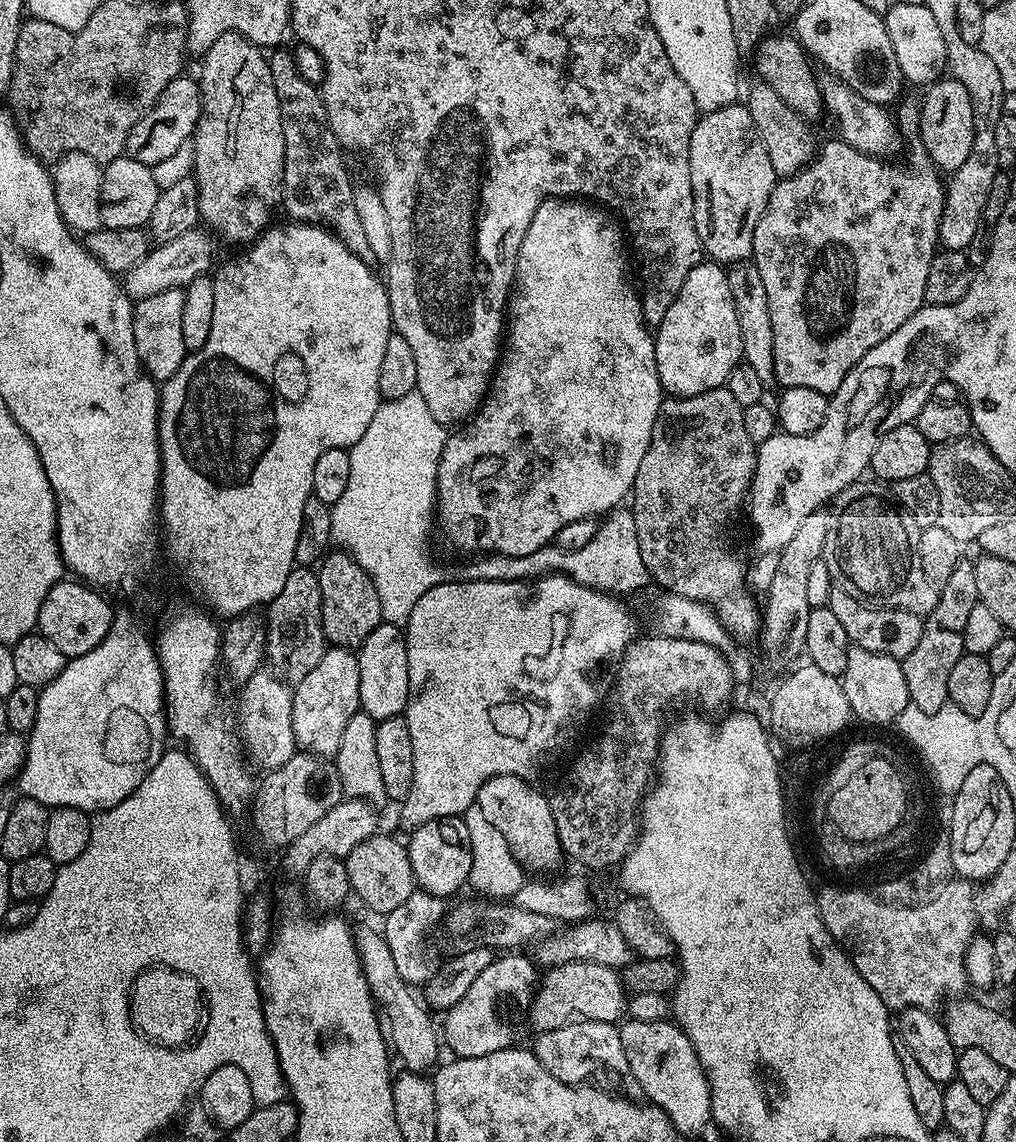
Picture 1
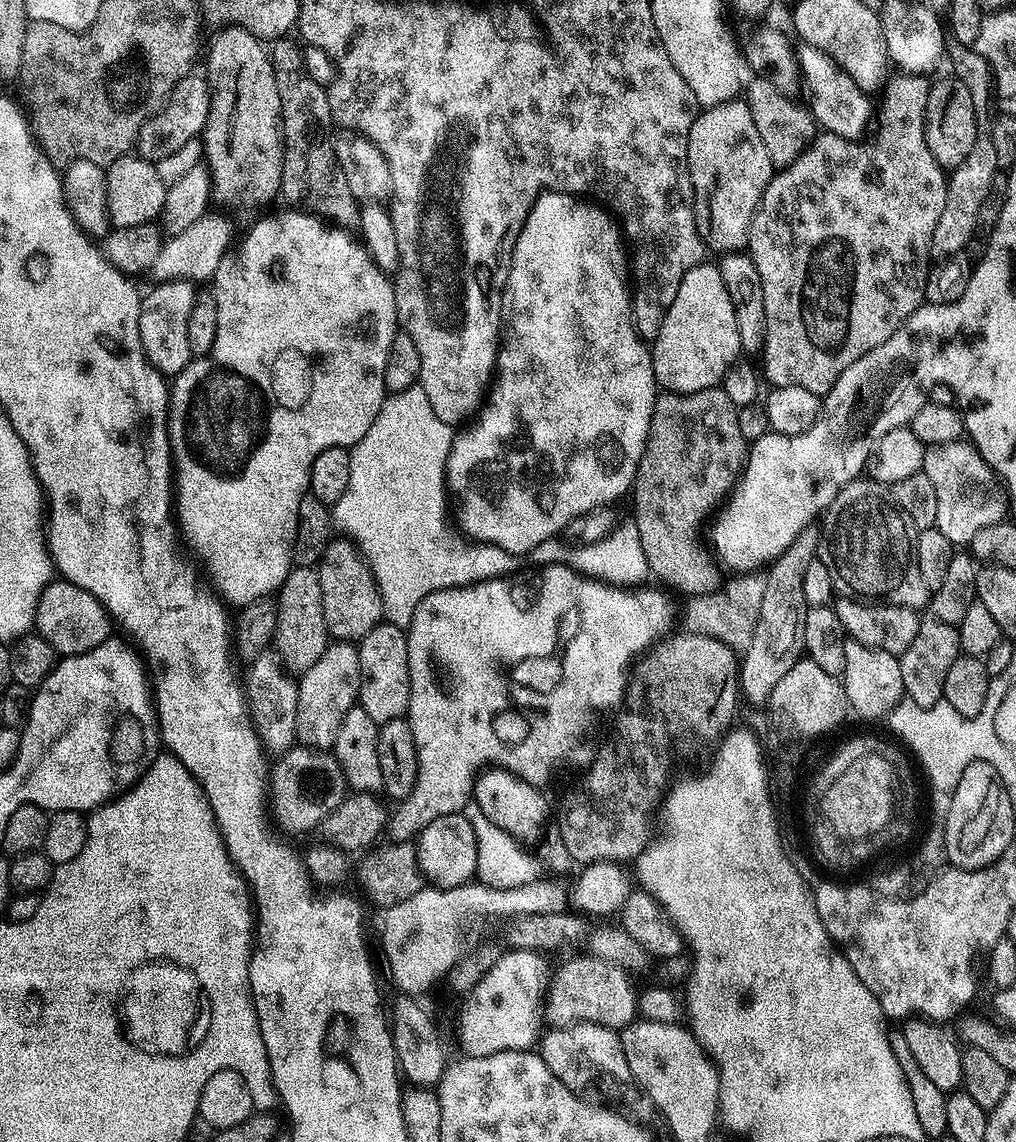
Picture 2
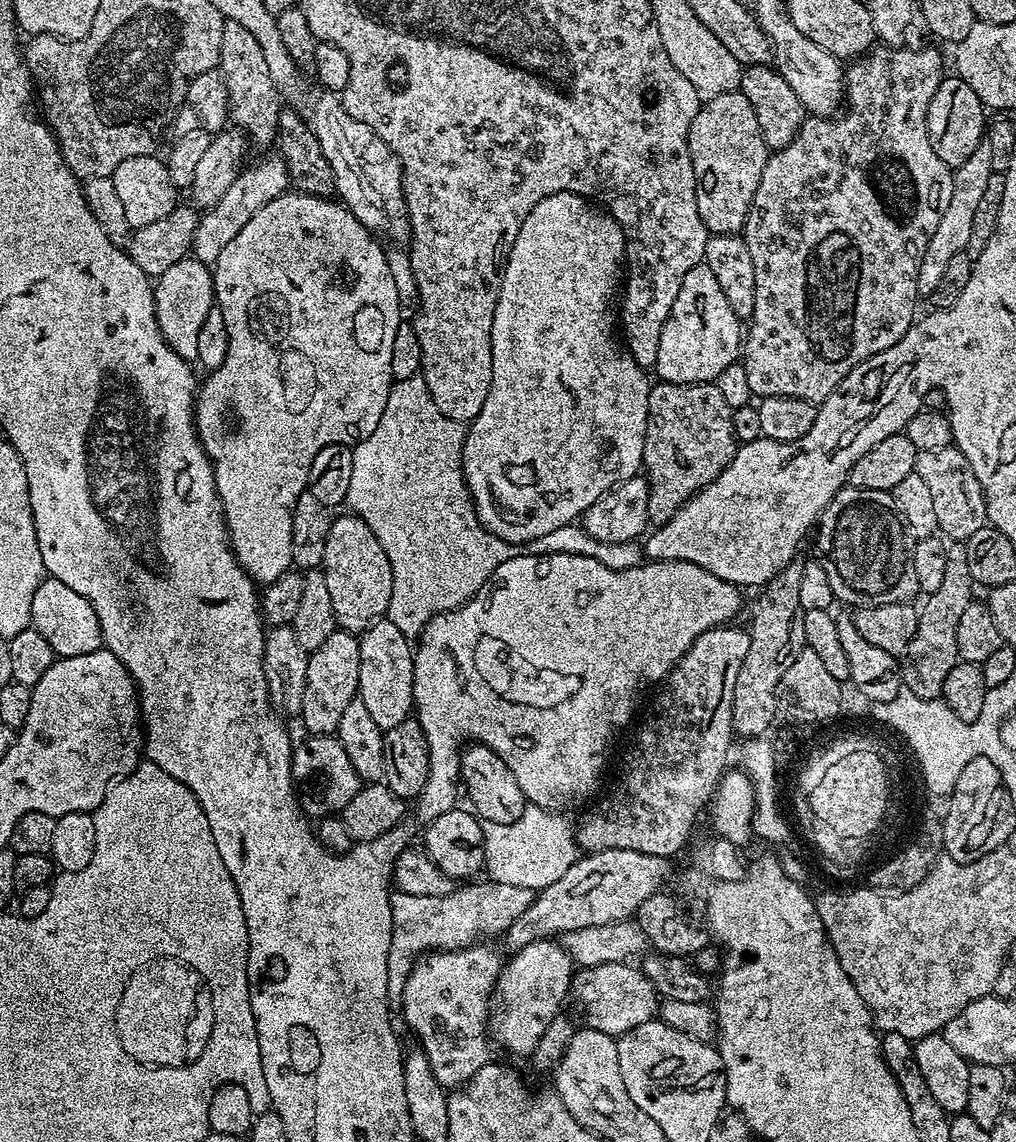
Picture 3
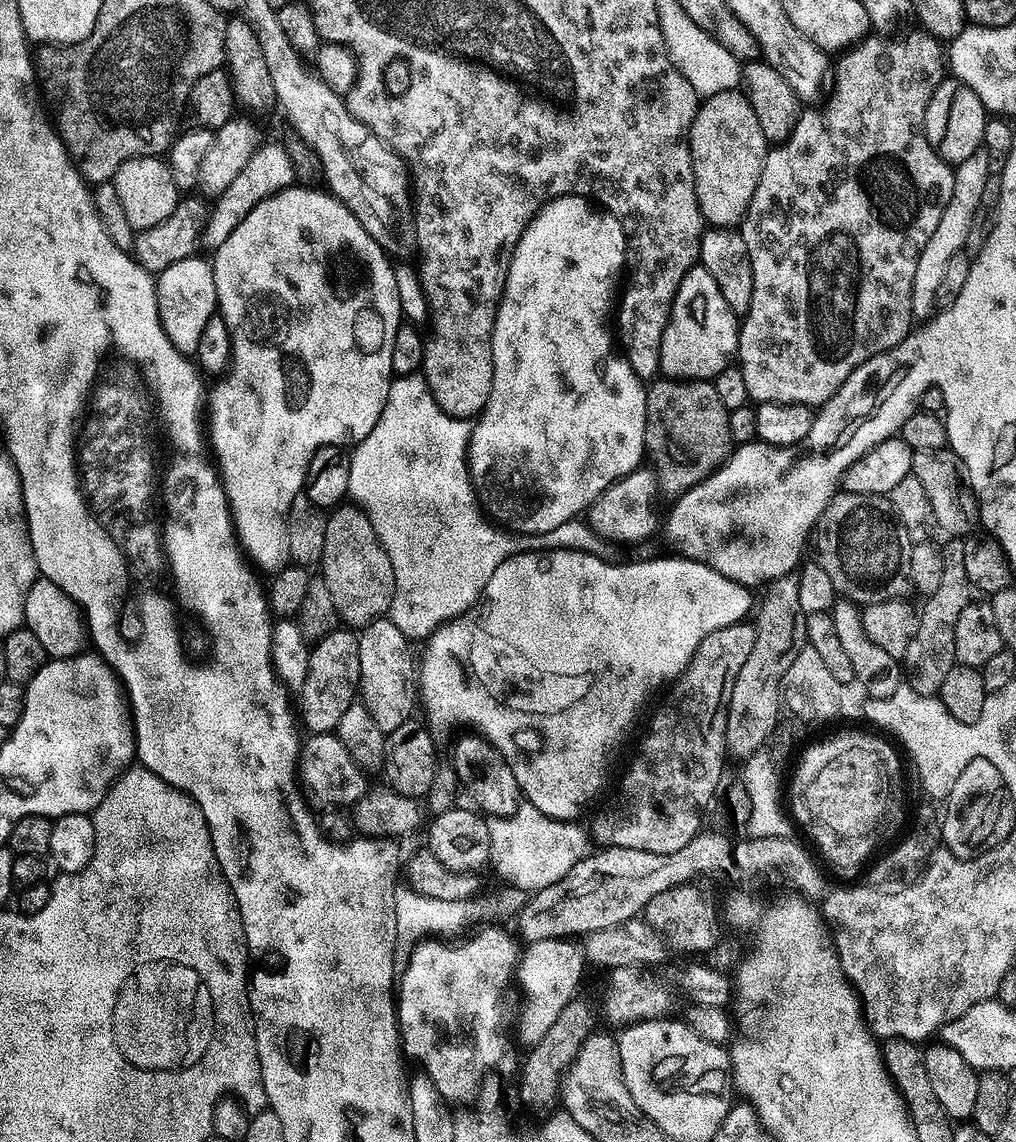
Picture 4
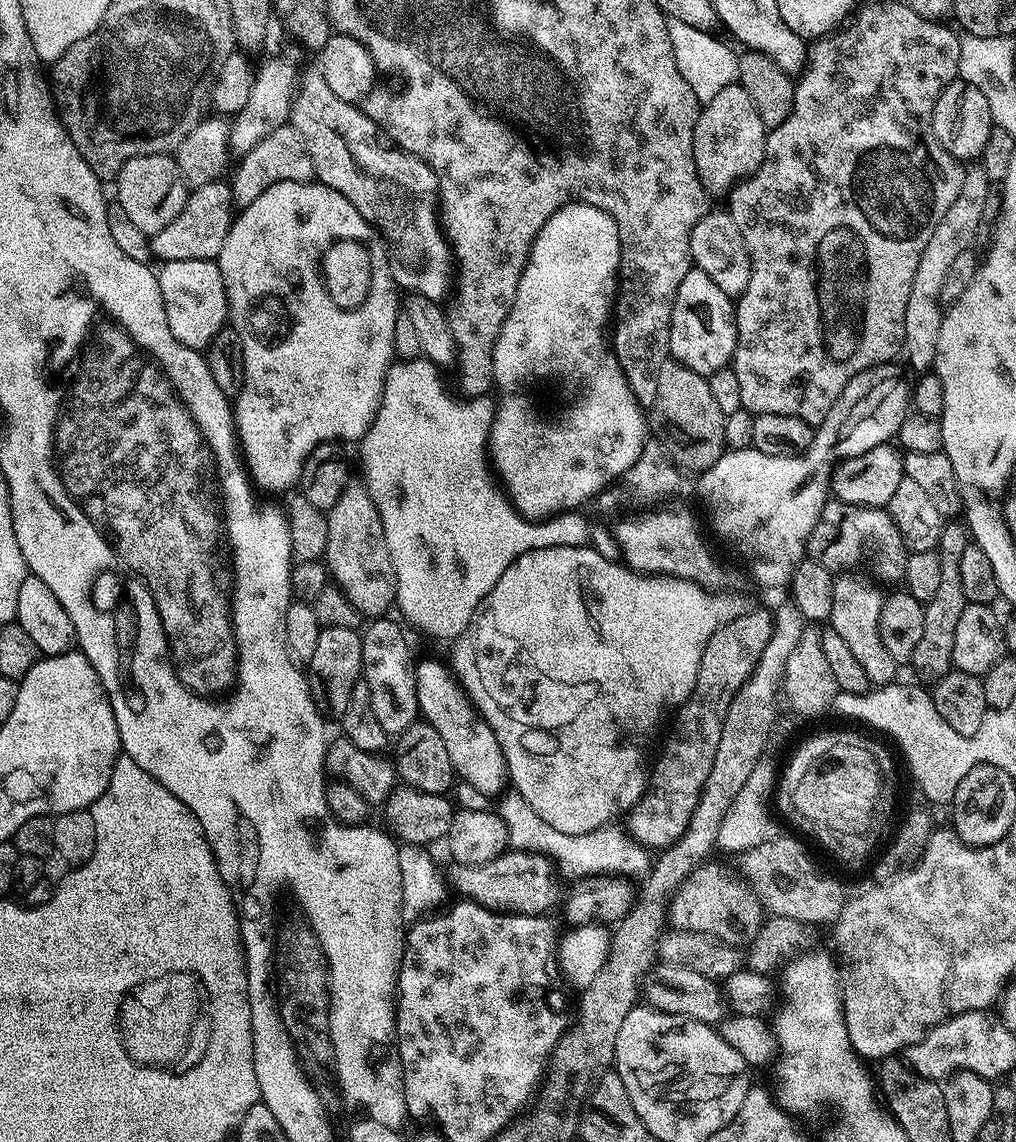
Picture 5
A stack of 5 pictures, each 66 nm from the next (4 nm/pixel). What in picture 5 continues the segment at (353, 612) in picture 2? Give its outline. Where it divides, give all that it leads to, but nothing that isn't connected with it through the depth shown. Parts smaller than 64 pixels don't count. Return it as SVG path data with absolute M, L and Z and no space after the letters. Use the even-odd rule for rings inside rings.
M349 482L342 498L334 502L327 513L329 529L323 559L335 587L354 607L361 617L380 618L396 603L396 575L386 550L382 518L370 498L367 488L360 482Z

